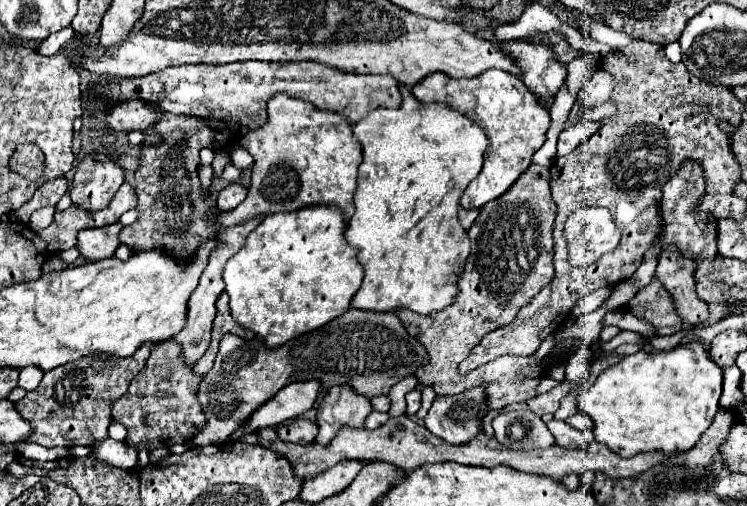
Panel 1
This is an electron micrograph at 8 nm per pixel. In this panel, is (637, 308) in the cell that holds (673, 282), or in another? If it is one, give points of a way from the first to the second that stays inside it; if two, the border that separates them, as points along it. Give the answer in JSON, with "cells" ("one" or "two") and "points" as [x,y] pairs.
{"cells":"two","points":[[655,277],[670,293],[676,314],[681,318],[684,326]]}

